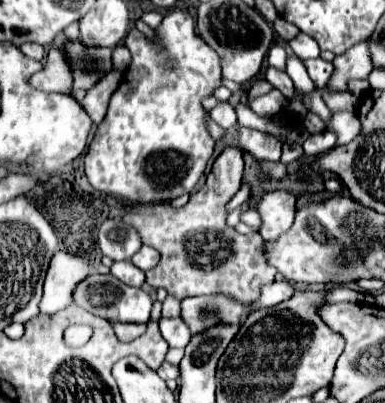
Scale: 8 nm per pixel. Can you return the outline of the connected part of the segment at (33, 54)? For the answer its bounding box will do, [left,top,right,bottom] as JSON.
[20,43,44,61]

